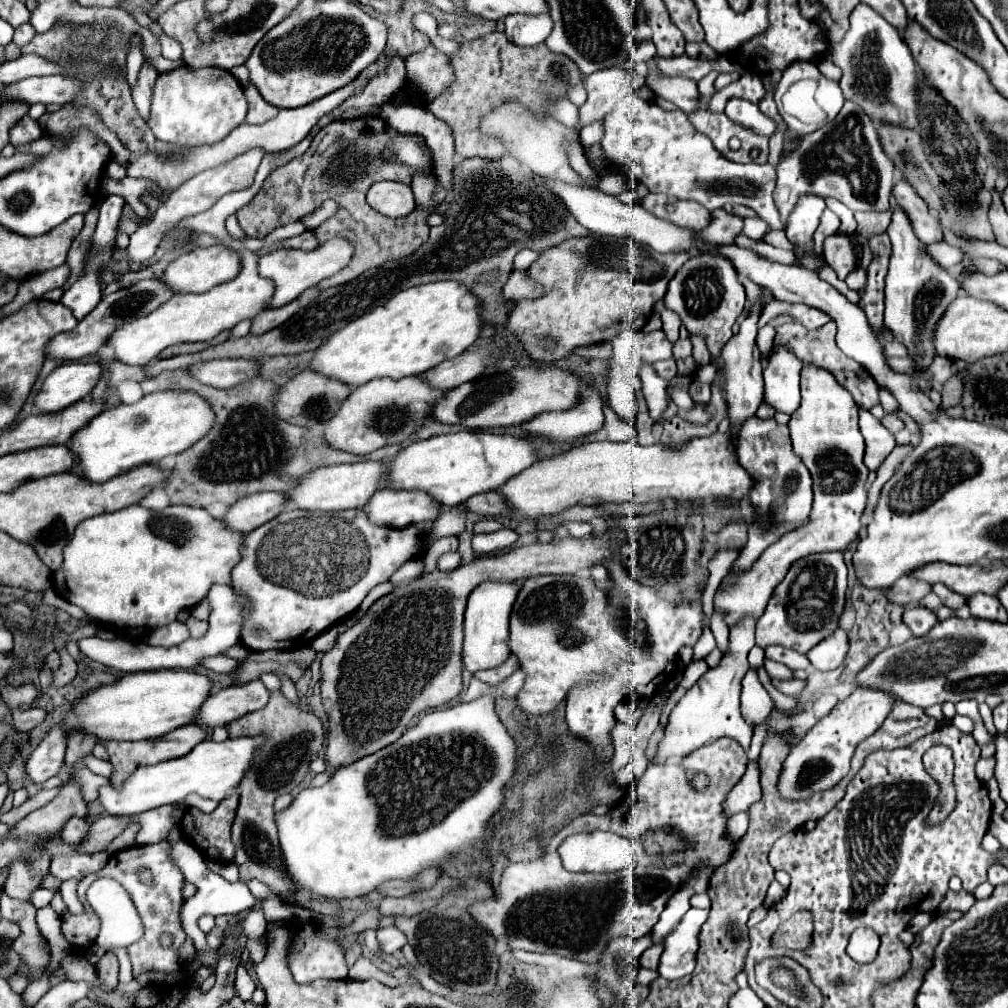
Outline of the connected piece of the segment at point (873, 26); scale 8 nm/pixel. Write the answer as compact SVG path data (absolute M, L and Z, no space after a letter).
M858 3L850 15L850 31L840 43L830 43L828 57L842 69L842 93L846 99L862 105L874 121L894 121L894 125L910 125L918 129L918 87L916 63L908 45L902 41L900 31L890 25L870 5Z

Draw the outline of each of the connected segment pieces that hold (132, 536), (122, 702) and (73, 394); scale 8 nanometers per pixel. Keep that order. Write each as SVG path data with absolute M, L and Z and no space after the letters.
M142 505L90 517L76 527L76 535L64 549L64 565L54 571L54 591L60 597L78 605L98 625L114 629L134 641L150 635L154 629L176 621L180 611L196 607L216 583L230 583L234 565L242 559L240 549L244 535L232 531L224 521L210 517L206 509L170 505L162 511L152 511Z
M166 669L130 673L110 685L102 685L84 697L66 713L62 725L66 725L66 731L80 727L88 733L94 733L98 741L156 739L172 729L178 729L180 725L194 723L198 709L204 705L202 701L210 697L210 689L212 681L206 675L194 671Z
M64 363L46 377L42 391L36 395L36 405L44 413L62 411L82 397L88 397L100 381L100 375L100 363Z

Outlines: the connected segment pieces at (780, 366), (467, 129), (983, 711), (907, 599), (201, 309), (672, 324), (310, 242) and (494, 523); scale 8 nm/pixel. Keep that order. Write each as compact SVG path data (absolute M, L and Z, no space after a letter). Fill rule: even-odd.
M774 347L770 363L764 369L764 399L782 413L794 413L800 405L800 369L802 361L786 347Z
M490 33L480 39L462 43L458 55L452 55L452 67L456 81L452 87L438 95L428 109L442 121L446 121L456 139L456 153L460 157L500 157L506 155L506 147L496 137L486 137L478 129L484 113L498 105L496 101L516 99L530 107L534 113L546 113L544 103L552 97L564 97L566 85L578 81L580 71L574 61L564 55L550 53L546 45L518 47L506 39L504 33ZM488 95L488 97L486 97Z
M979 702L979 713L982 717L983 723L985 727L987 728L988 732L992 737L994 737L996 734L998 734L998 731L996 730L993 719L992 719L992 710L986 705L985 702Z
M900 577L894 585L890 585L888 589L882 589L888 601L894 601L904 607L920 603L928 591L930 591L930 585L926 581L918 581L912 577Z
M240 251L242 271L236 279L216 285L206 293L174 293L168 303L158 307L146 317L136 317L134 321L122 325L114 331L108 345L114 347L116 361L126 365L148 365L158 353L176 343L190 341L212 341L218 333L232 329L244 319L254 319L258 313L268 309L268 303L274 295L274 283L260 277L258 273L258 255L250 251Z
M660 299L658 303L654 303L654 311L660 313L660 319L662 319L662 331L666 333L666 339L676 343L678 341L678 329L680 329L680 317L670 311L668 307L664 307L664 301Z
M304 231L296 237L284 239L284 247L288 247L288 249L314 249L314 247L318 247L318 239L316 239L314 231Z
M484 518L474 525L474 533L491 533L498 531L502 524L495 518Z

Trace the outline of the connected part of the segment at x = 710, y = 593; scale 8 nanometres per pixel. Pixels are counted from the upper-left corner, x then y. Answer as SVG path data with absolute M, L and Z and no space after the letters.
M722 549L716 551L708 562L709 578L702 597L704 617L706 617L706 619L702 619L702 625L704 625L704 627L710 627L710 619L712 619L713 612L713 598L716 589L720 585L723 577L727 575L727 570L729 570L739 555L740 552L738 551Z

